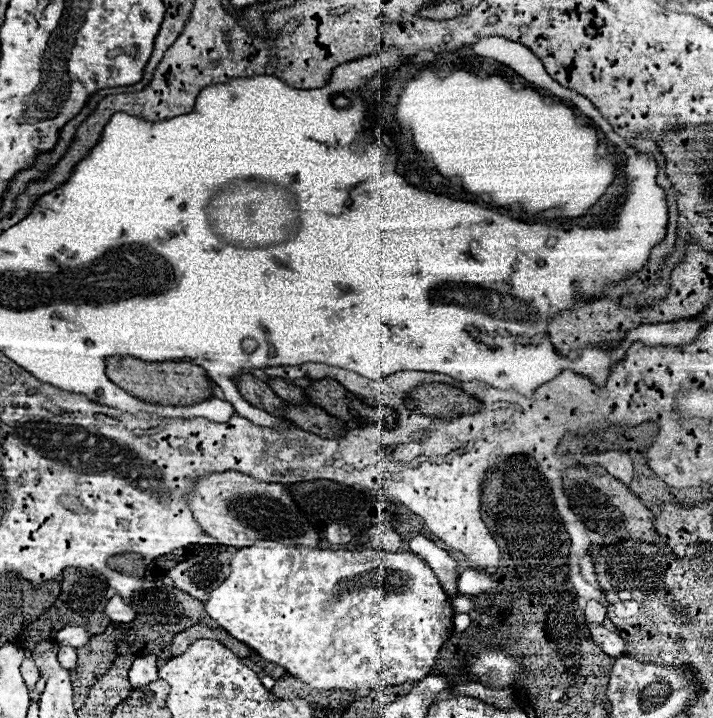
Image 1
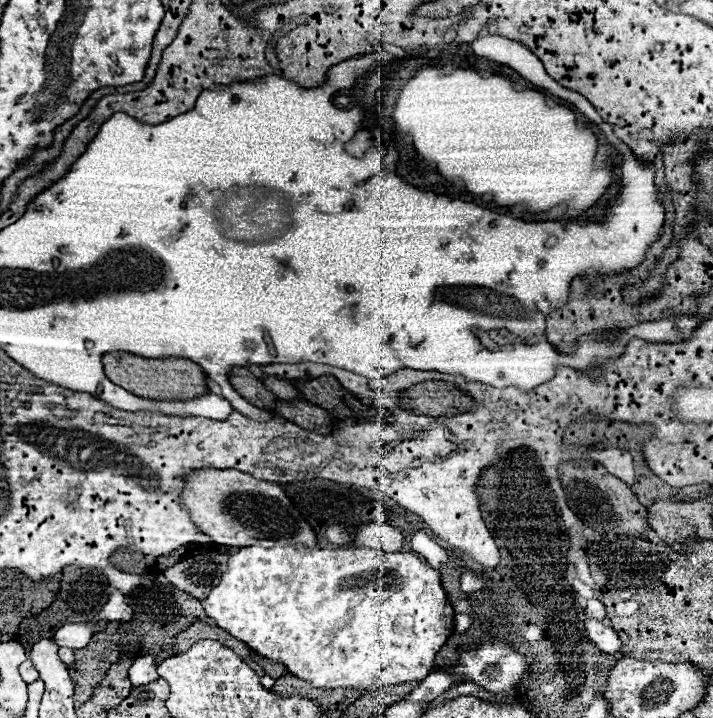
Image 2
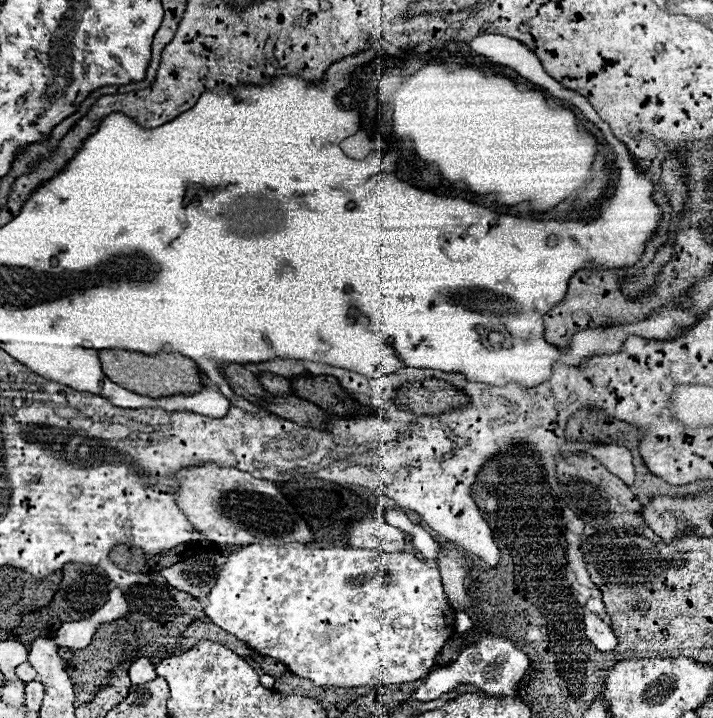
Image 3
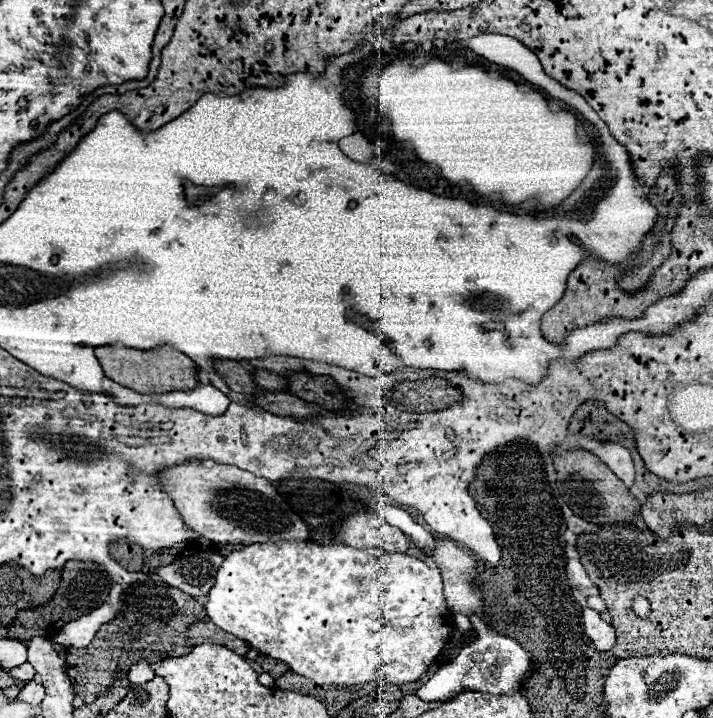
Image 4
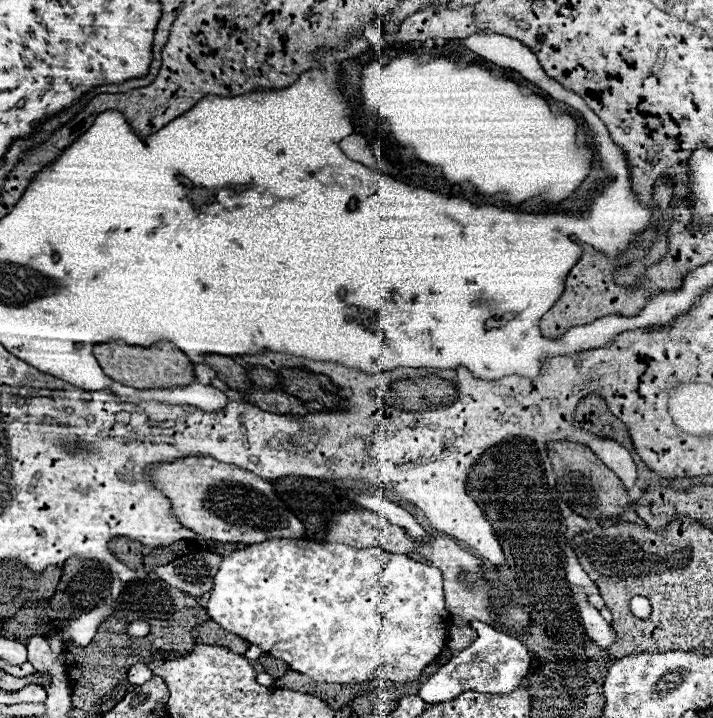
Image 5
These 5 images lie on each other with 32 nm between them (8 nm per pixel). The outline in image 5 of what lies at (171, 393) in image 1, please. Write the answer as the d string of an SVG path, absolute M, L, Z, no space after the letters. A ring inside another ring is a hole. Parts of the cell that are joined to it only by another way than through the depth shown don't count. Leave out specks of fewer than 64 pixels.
M158 342L158 346L140 348L126 344L102 344L94 346L94 356L98 358L104 372L126 386L136 390L152 390L152 388L172 388L172 386L190 386L196 382L192 360L176 350L170 342Z

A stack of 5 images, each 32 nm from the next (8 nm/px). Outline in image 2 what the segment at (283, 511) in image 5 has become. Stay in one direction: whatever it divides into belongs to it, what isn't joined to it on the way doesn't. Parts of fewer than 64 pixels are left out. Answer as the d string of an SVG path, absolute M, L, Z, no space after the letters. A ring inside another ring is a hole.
M200 470L186 476L182 504L190 512L192 522L216 544L244 548L258 540L280 540L284 544L316 546L316 532L280 484L262 482L238 470Z

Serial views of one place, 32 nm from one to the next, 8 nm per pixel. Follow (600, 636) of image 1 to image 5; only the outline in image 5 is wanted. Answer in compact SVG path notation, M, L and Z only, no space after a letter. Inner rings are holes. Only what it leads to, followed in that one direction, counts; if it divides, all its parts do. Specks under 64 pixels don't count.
M578 602L578 612L580 612L582 624L586 628L586 634L596 642L596 646L600 650L608 650L610 644L614 644L614 630L612 630L612 626L588 602Z

